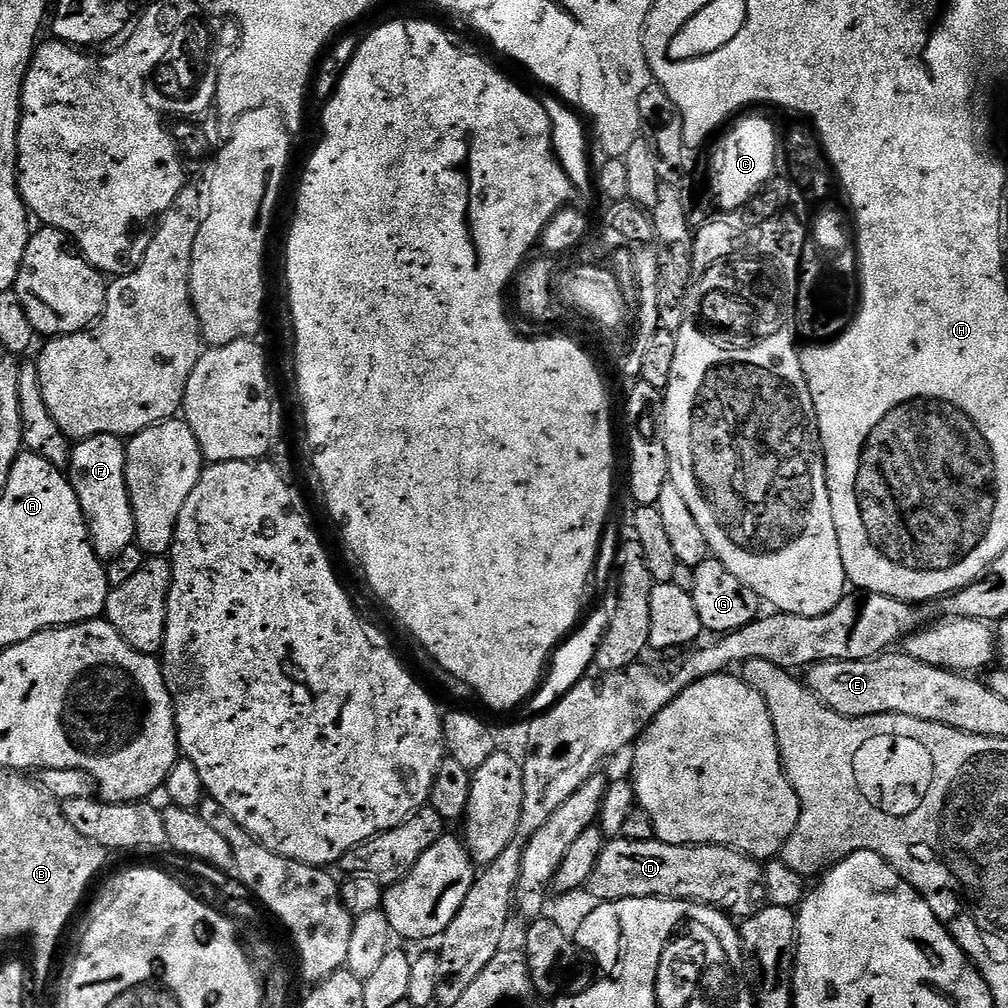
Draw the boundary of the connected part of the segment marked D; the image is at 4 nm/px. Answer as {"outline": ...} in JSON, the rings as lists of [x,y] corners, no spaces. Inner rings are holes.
{"outline":[[[612,838],[605,843],[586,885],[593,901],[622,898],[666,898],[687,900],[693,905],[709,904],[724,912],[747,918],[766,904],[764,869],[750,856],[717,844],[663,844],[655,838],[630,842]]]}

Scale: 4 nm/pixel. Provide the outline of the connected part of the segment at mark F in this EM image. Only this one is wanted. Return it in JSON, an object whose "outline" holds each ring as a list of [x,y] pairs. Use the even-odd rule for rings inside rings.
{"outline":[[[102,434],[89,440],[79,441],[73,447],[72,460],[66,469],[68,480],[74,486],[74,494],[78,494],[78,502],[82,506],[82,514],[86,518],[88,533],[92,539],[98,558],[105,562],[118,558],[126,546],[136,542],[136,523],[134,510],[130,502],[130,494],[126,486],[126,444],[121,437]]]}

